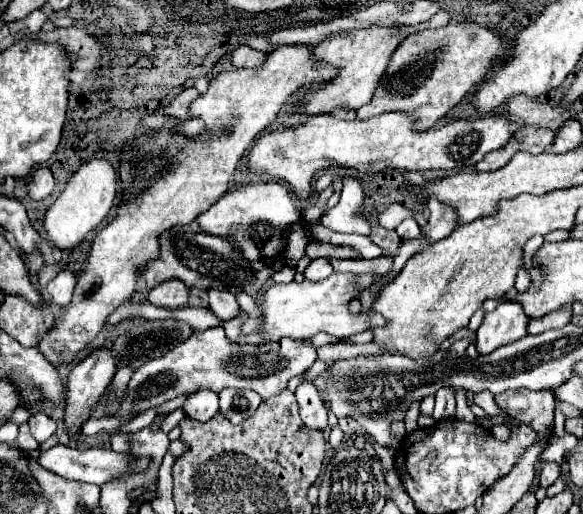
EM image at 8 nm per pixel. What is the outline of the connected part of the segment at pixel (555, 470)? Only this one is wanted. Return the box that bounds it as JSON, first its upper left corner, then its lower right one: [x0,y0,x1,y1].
[539,463,561,487]

